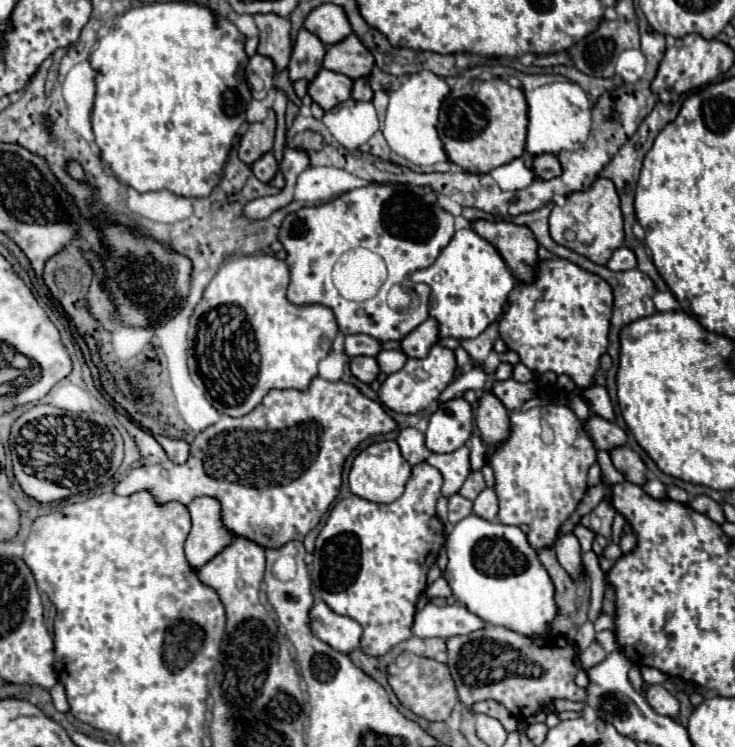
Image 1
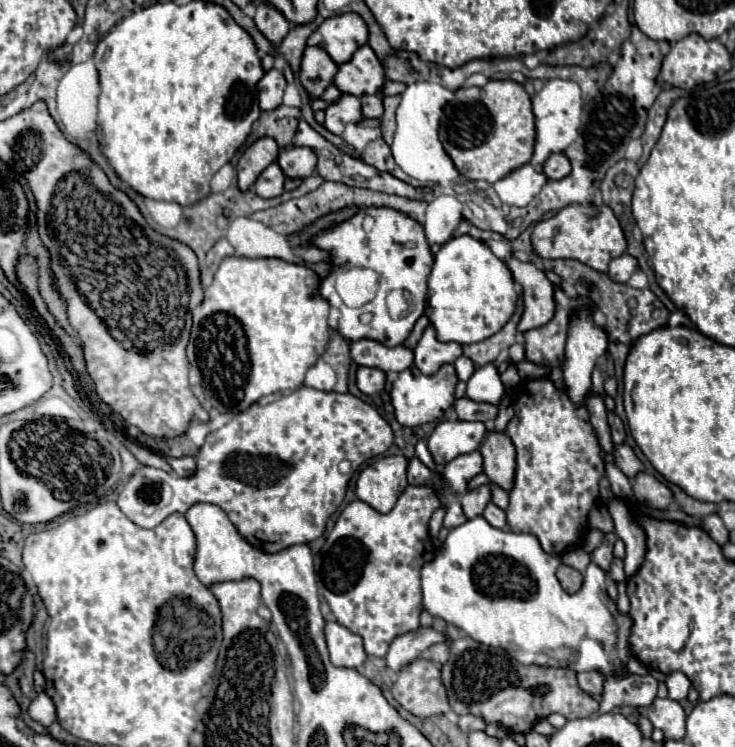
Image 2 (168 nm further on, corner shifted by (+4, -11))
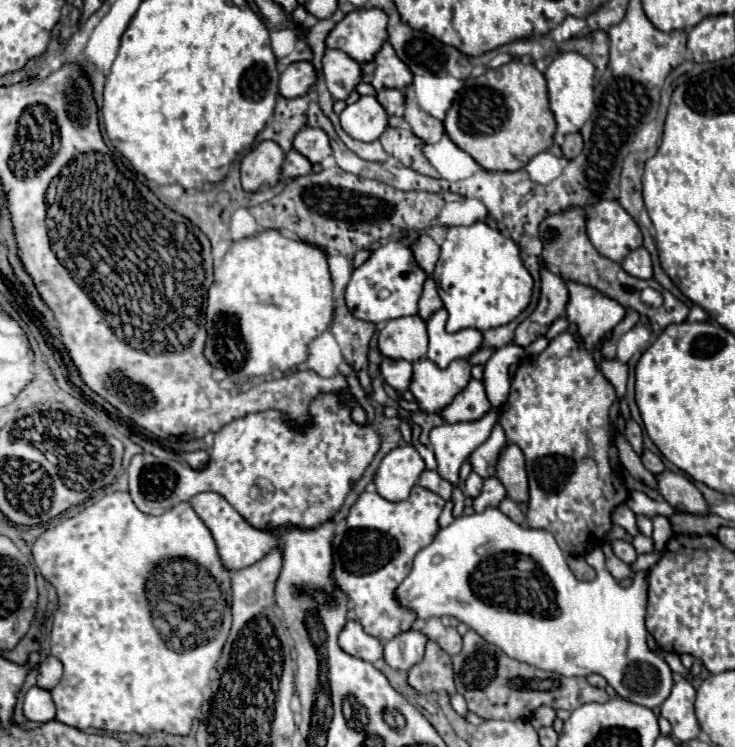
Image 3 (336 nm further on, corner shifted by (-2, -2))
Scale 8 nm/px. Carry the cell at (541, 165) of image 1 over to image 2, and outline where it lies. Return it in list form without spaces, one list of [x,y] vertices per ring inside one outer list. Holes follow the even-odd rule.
[[[550,155],[550,159],[544,163],[544,173],[548,175],[548,179],[562,179],[570,173],[570,161],[566,159],[566,155]]]

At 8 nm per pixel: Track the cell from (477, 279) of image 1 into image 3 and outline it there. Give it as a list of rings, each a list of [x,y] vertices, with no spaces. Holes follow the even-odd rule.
[[[484,222],[448,230],[432,278],[438,286],[444,308],[448,310],[448,332],[458,332],[464,328],[484,332],[512,322],[512,318],[528,306],[534,286],[532,276],[522,264],[516,242]]]

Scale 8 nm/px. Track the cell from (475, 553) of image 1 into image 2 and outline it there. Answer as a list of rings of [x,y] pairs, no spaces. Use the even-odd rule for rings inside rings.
[[[474,517],[460,527],[450,529],[442,549],[426,563],[420,571],[422,605],[432,617],[440,617],[446,623],[462,629],[474,641],[486,647],[500,647],[514,659],[526,665],[538,667],[566,667],[574,673],[580,671],[600,671],[604,675],[604,709],[620,707],[648,707],[656,699],[658,681],[652,675],[632,675],[626,671],[626,661],[632,651],[622,647],[622,655],[616,653],[618,629],[622,625],[622,645],[628,643],[632,619],[618,611],[616,603],[606,593],[606,573],[594,565],[594,577],[588,575],[590,583],[582,591],[570,595],[566,593],[558,579],[558,557],[542,551],[538,537],[528,533],[514,533],[496,529],[486,523],[484,517]]]

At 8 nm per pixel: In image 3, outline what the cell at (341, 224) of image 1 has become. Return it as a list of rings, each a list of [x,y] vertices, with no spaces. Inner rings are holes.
[[[400,234],[396,238],[388,238],[380,244],[380,248],[372,250],[370,258],[352,272],[352,278],[346,286],[346,306],[354,318],[372,324],[384,324],[392,318],[416,316],[418,314],[418,300],[424,290],[424,282],[428,278],[426,270],[416,262],[412,246],[416,242],[416,234]],[[388,290],[388,298],[380,300],[378,292]]]

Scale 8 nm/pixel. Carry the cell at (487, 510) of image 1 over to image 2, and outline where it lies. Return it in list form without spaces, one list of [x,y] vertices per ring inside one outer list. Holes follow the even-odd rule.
[[[490,503],[490,505],[484,509],[482,517],[484,517],[490,525],[494,525],[494,527],[498,527],[498,529],[504,529],[504,527],[506,527],[506,513],[504,513],[500,507],[496,507],[494,503]]]

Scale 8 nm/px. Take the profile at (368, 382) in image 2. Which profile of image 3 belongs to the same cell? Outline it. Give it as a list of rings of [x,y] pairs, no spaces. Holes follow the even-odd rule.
[[[384,358],[380,364],[382,378],[396,390],[406,390],[412,378],[412,364],[404,360],[390,360]]]

